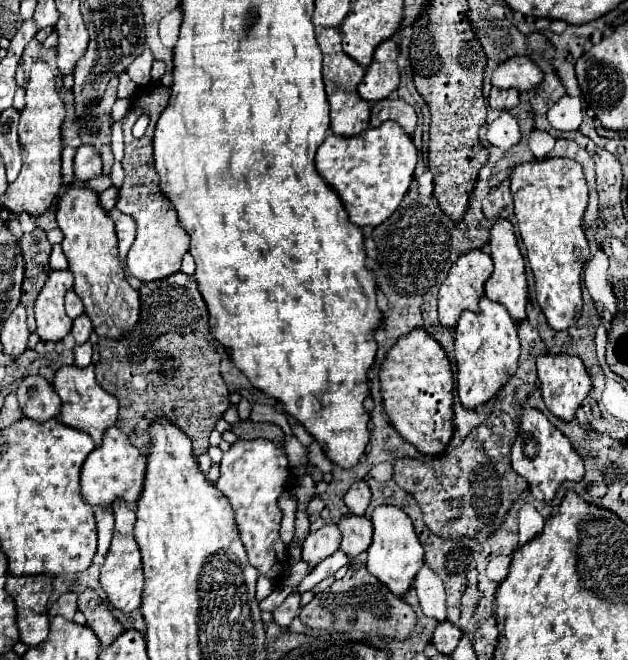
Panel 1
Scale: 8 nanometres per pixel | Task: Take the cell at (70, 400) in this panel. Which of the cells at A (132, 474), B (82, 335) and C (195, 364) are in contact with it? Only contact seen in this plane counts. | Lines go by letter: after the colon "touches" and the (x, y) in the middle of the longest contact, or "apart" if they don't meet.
A: touches (103, 434)
B: apart
C: touches (108, 392)

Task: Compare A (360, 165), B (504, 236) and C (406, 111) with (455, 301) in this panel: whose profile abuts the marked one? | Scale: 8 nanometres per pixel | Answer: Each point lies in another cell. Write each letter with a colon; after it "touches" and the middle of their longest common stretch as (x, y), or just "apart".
A: apart
B: touches (489, 276)
C: apart

